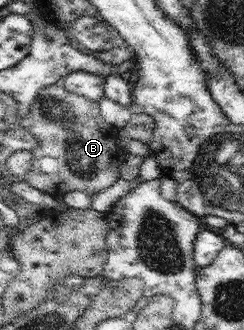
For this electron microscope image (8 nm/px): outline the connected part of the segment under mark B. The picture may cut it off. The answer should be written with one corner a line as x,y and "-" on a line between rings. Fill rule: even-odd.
62,81
44,87
38,92
36,101
20,120
20,124
31,132
37,144
33,149
30,171
26,175
26,181
32,187
53,197
78,190
84,190
92,197
99,191
114,185
120,178
118,168
124,162
125,153
120,151
120,146
116,142
117,130
102,117
98,102
68,91

